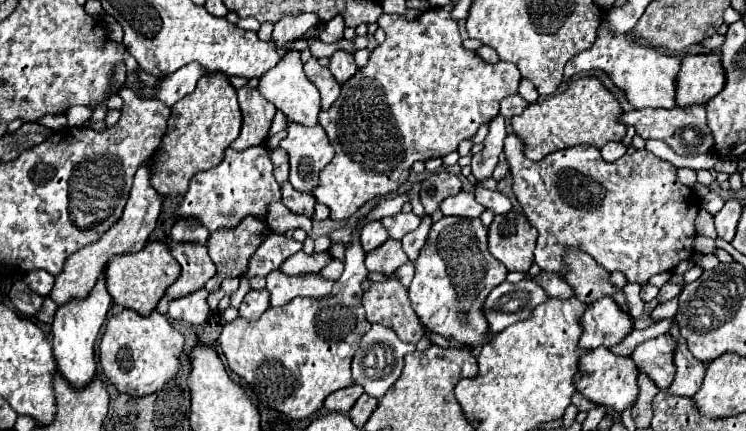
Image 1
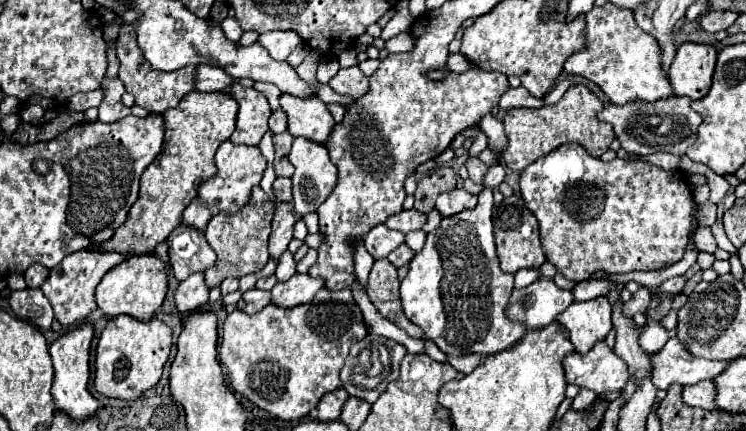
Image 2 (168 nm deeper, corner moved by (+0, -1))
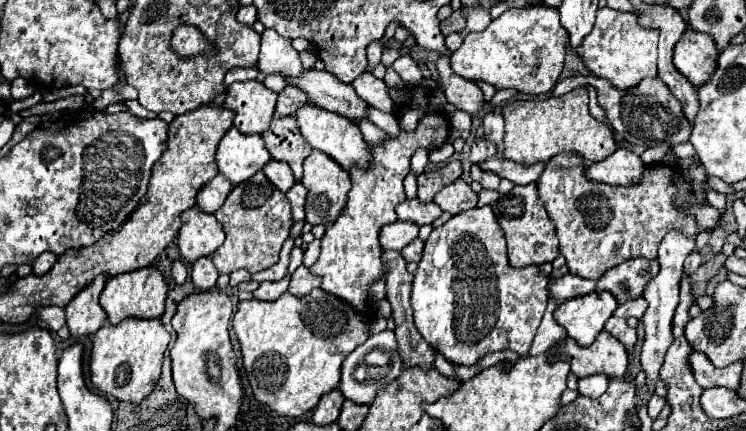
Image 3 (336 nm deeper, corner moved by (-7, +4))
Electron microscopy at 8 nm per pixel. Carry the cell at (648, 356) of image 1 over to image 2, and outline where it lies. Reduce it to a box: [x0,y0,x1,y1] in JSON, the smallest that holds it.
[652,335,728,389]

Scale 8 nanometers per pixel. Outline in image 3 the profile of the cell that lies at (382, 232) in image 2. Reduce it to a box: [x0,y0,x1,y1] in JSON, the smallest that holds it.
[379,222,419,250]

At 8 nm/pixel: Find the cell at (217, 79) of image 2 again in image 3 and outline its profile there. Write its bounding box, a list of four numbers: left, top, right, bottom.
[225,68,259,84]

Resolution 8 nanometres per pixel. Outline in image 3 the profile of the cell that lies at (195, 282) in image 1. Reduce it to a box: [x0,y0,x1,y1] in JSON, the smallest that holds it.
[179,206,225,264]

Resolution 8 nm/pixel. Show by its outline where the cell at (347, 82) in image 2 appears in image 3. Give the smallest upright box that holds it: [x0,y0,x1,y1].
[353,72,395,114]

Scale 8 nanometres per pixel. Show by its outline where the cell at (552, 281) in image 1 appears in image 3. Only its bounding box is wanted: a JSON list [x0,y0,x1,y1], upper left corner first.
[597,258,659,302]

